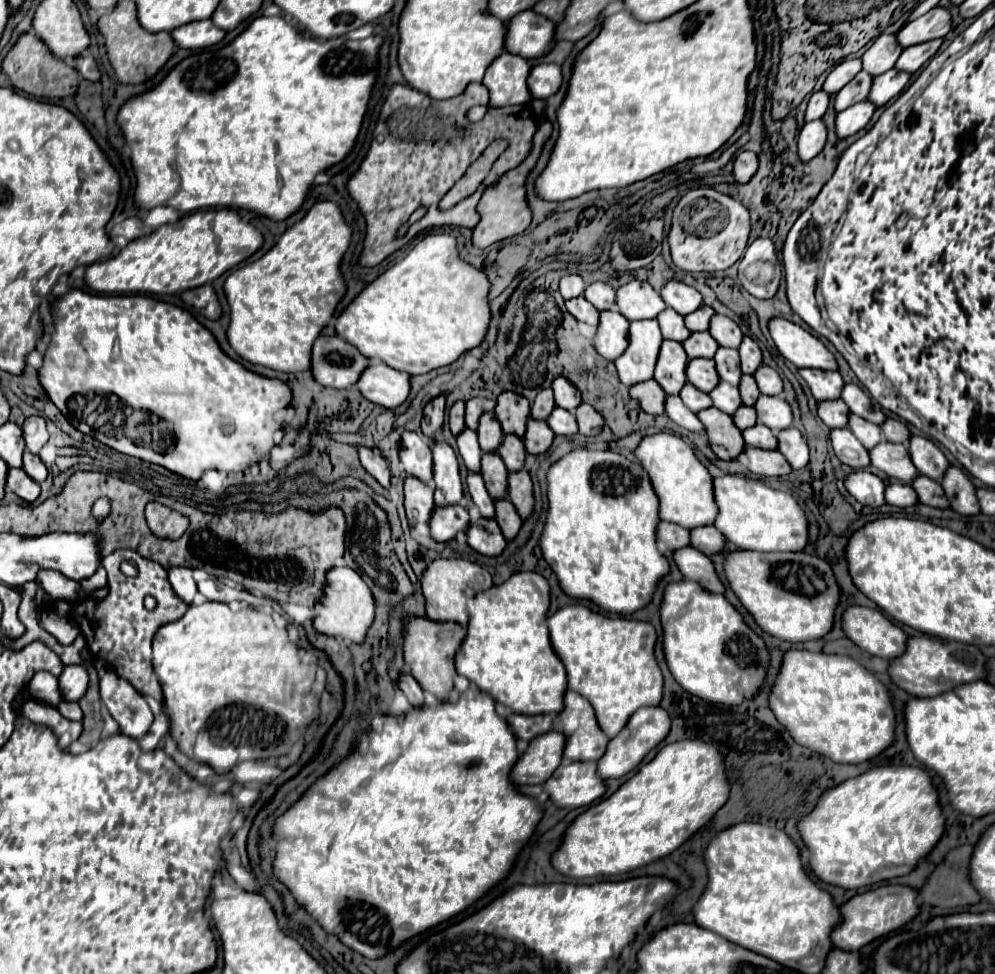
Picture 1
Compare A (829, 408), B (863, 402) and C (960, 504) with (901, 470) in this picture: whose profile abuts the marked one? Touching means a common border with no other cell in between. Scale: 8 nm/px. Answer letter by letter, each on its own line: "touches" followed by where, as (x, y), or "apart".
A: apart
B: apart
C: apart

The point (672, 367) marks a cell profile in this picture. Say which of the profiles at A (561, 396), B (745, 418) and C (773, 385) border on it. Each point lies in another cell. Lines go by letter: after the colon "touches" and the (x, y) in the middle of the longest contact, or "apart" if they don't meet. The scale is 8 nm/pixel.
A: apart
B: apart
C: apart

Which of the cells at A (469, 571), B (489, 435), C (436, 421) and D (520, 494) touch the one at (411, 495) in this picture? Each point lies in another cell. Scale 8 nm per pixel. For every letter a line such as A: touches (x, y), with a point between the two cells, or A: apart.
A: apart
B: apart
C: apart
D: apart

